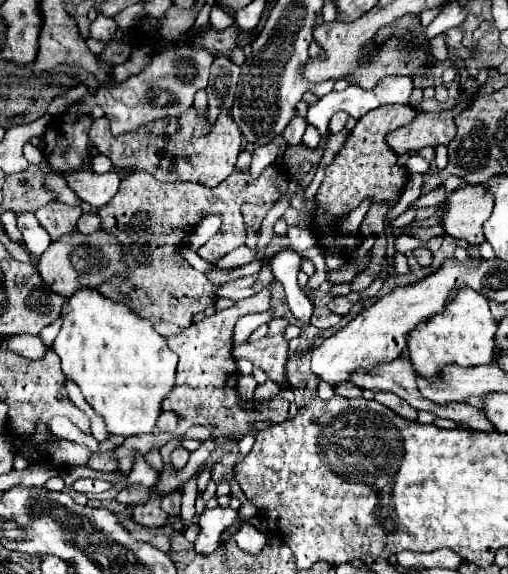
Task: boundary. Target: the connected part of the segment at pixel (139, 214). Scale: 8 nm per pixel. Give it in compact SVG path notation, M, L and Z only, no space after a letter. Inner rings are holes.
M274 163L268 165L256 179L250 179L250 169L236 169L214 189L206 189L196 183L160 183L148 171L128 171L114 199L100 209L100 219L102 225L122 243L122 251L132 253L134 259L130 261L132 267L126 267L128 277L114 279L114 283L102 285L102 295L126 303L132 311L136 311L144 319L150 319L154 329L164 337L180 335L182 331L186 331L196 313L214 307L216 285L206 281L208 277L204 273L196 273L196 269L192 269L188 261L178 255L178 247L190 235L192 227L208 215L220 215L222 227L206 245L198 249L198 255L202 259L220 261L224 253L230 253L238 245L244 245L246 229L240 207L244 203L278 201L282 195L278 191L278 181L284 179L284 171L286 169L282 163ZM116 285L128 285L128 289L112 289ZM118 293L126 299L118 299Z

